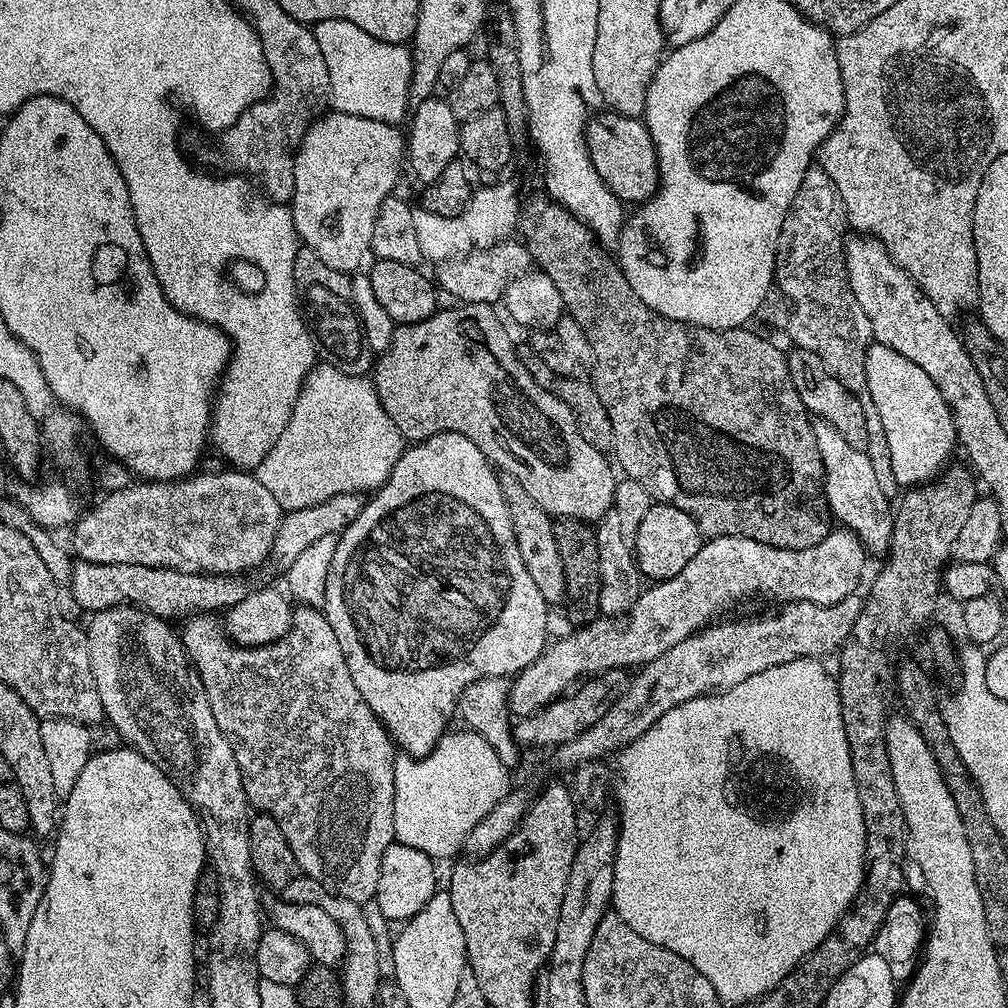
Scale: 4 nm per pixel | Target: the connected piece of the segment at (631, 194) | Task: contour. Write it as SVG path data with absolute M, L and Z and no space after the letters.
M611 110L603 111L597 111L584 130L590 162L594 162L598 178L602 178L602 182L621 202L628 206L639 206L660 187L660 163L650 130L644 125L643 119L621 116Z

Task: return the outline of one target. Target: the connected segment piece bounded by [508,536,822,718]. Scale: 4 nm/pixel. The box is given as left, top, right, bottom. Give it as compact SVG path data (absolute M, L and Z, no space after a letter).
M713 536L701 543L698 554L686 562L686 567L674 578L653 583L652 588L645 587L640 597L634 602L634 606L623 618L597 618L589 624L579 625L569 636L561 640L553 639L545 647L541 654L530 666L526 666L521 672L516 673L508 690L508 707L511 715L516 718L526 717L536 712L539 708L555 700L557 696L563 696L577 682L585 678L592 678L595 672L608 672L611 668L628 668L631 664L643 666L653 662L659 655L665 654L672 646L677 646L686 638L690 638L700 629L707 628L717 619L719 612L727 610L731 604L744 600L747 596L756 596L759 592L765 592L769 598L775 598L777 594L822 594L822 588L794 588L794 586L808 586L808 584L820 584L810 582L814 578L792 578L794 574L806 574L814 576L814 562L810 554L792 554L792 550L786 550L768 543L758 542L754 538L741 538L741 536Z

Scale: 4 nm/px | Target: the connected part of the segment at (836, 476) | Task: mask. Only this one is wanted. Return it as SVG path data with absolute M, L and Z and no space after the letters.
M816 420L812 425L814 438L818 446L820 461L824 467L822 496L826 501L827 511L841 520L845 529L851 530L869 553L889 551L892 543L893 509L890 502L882 494L882 486L878 486L878 477L874 474L874 466L870 466L870 458L863 448L850 446L834 426L825 420Z

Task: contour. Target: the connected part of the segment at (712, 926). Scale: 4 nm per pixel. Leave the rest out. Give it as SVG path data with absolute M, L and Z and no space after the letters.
M804 657L801 660L786 662L784 665L770 666L769 669L762 670L761 673L754 674L740 685L734 686L733 689L682 702L681 705L674 706L669 712L662 714L662 718L658 722L654 722L654 726L650 726L650 730L646 730L646 734L639 736L634 743L627 744L618 756L620 769L617 772L615 769L614 772L614 792L616 788L616 800L620 803L620 812L618 811L620 837L614 858L614 890L612 891L611 911L620 916L622 922L626 922L626 926L630 926L630 930L634 930L634 934L642 934L642 938L646 938L646 942L654 942L654 946L662 946L666 950L686 958L686 962L690 962L690 966L694 966L694 970L698 970L698 974L702 974L702 978L707 978L710 981L710 986L714 986L714 994L718 994L720 1003L724 1006L728 1006L728 1004L751 1005L752 1001L759 996L765 996L770 990L777 988L782 982L782 978L789 976L796 969L796 965L802 963L830 935L837 922L844 917L844 913L855 904L857 896L860 895L860 887L864 884L866 826L862 814L862 802L858 802L858 786L854 782L854 766L850 762L850 746L842 722L840 686L837 677L833 673L831 676L820 664L823 663L819 659Z

